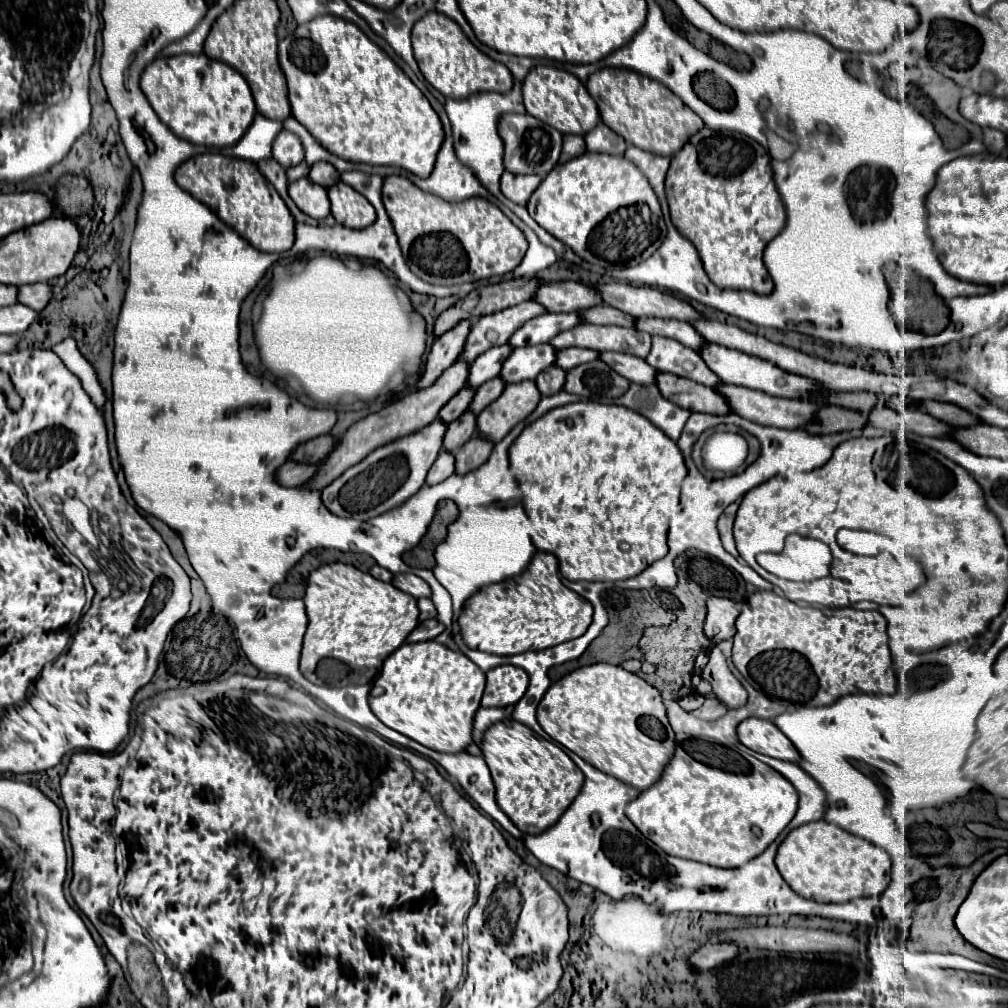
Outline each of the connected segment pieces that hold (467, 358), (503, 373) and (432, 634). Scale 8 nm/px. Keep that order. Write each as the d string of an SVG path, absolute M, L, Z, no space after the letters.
M526 300L526 302L516 304L512 308L506 308L506 310L500 310L500 312L494 312L494 314L488 314L488 316L474 320L472 330L466 338L464 350L460 352L460 356L456 360L466 362L466 364L474 362L482 352L486 352L488 348L504 344L504 338L508 342L508 338L524 322L528 322L528 320L532 320L544 312L546 310L540 304Z
M550 344L538 346L524 346L512 350L512 354L504 360L500 370L500 378L504 384L516 384L524 380L536 380L536 376L552 366L556 360L556 348Z
M432 618L432 620L424 620L420 622L412 632L410 636L406 638L406 642L426 642L426 640L434 640L438 634L444 632L444 626Z

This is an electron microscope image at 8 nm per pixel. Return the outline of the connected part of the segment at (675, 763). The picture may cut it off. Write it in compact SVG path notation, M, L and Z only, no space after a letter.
M716 742L712 764L700 764L680 746L676 746L676 752L664 768L660 780L648 790L640 792L636 800L626 804L626 816L644 836L648 836L670 856L680 856L718 868L738 868L746 864L748 860L764 852L768 844L774 842L776 836L794 818L798 810L798 794L794 786L784 780L784 776L780 776L776 770L772 770L770 766L766 766L750 754L746 754L744 758L740 748L742 746L726 748Z

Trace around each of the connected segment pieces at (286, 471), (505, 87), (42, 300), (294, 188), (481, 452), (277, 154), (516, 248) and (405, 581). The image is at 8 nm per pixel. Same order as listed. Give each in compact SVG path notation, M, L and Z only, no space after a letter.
M284 462L284 466L280 466L280 470L276 470L276 482L280 486L298 486L298 484L310 480L314 472L316 472L316 466Z
M426 14L416 22L412 28L412 48L414 48L414 58L418 62L420 72L424 78L446 98L464 98L474 92L508 92L512 88L512 74L510 70L484 56L444 14Z
M24 284L18 288L18 302L40 312L52 296L52 288L48 284Z
M300 178L296 182L290 182L288 194L304 214L316 220L326 218L330 214L330 200L326 188L316 186L316 182L312 182L310 178Z
M474 436L460 450L454 452L454 456L456 456L454 474L468 474L468 472L476 470L480 464L484 464L488 460L490 452L492 452L492 442L480 438L480 436Z
M280 130L278 138L274 138L272 144L272 158L282 166L282 168L290 168L296 166L298 162L304 160L304 148L300 146L300 140L296 138L296 134L288 132L288 130Z
M388 176L382 186L382 202L408 268L428 284L454 286L502 276L514 270L528 250L524 234L486 198L468 198L460 204L448 204L402 176Z
M396 574L392 584L396 588L400 588L402 592L414 596L414 598L422 598L422 596L428 598L430 596L430 586L422 578L418 578L414 574Z

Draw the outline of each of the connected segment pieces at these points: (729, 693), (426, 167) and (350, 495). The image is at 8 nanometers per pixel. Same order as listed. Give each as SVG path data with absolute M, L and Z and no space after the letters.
M716 646L712 648L710 660L702 670L702 678L708 680L712 686L710 698L716 698L726 708L740 708L744 706L744 702L748 702L748 692L744 690L740 680L730 672L724 654Z
M318 16L278 44L292 116L338 158L402 166L428 178L444 140L438 114L410 78L356 24Z
M434 420L430 426L418 430L416 434L404 436L400 440L376 448L368 458L348 468L340 478L336 478L330 486L322 490L320 498L324 506L332 514L342 518L368 520L404 504L410 496L414 496L424 486L426 474L442 448L444 432L446 432L446 424Z

